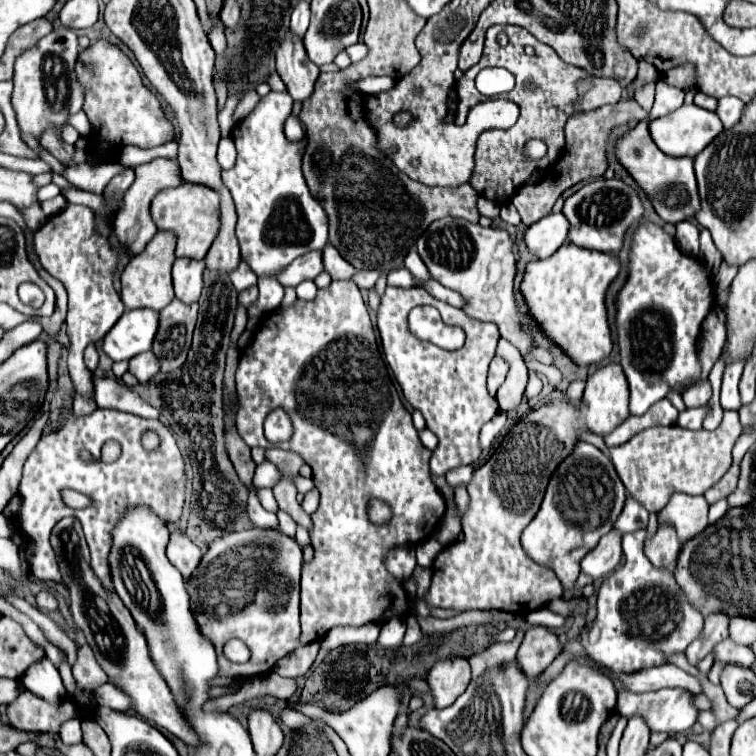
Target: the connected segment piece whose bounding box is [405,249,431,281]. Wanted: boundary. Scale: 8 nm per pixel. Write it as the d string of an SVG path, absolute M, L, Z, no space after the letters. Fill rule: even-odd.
M411 249L411 251L407 253L407 257L405 257L405 267L415 275L417 281L425 281L425 279L431 277L429 271L427 271L427 267L425 267L425 263L421 261L421 257L417 255L415 249Z

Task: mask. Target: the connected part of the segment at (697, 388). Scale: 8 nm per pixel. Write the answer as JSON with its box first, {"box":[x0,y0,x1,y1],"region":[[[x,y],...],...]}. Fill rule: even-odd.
{"box":[683,381,711,409],"region":[[[709,381],[691,385],[691,387],[683,393],[683,401],[685,401],[687,409],[701,407],[701,405],[705,405],[709,399],[711,399],[711,385],[709,385]]]}

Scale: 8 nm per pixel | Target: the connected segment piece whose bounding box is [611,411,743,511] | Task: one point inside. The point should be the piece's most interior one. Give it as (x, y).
(658, 461)

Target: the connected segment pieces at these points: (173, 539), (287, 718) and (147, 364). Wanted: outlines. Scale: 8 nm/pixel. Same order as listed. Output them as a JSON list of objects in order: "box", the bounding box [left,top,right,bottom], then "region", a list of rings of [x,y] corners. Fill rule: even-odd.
[{"box":[167,531,201,579],"region":[[[173,531],[167,543],[167,557],[181,571],[181,575],[189,579],[201,559],[201,549],[191,543],[191,539],[183,531]]]},{"box":[278,709,312,729],"region":[[[292,709],[282,711],[278,717],[278,721],[291,729],[304,728],[305,725],[312,722],[309,717]]]},{"box":[129,351,159,383],"region":[[[151,351],[133,357],[131,363],[129,363],[129,373],[135,375],[139,383],[147,383],[157,371],[159,371],[159,367],[157,367],[157,357],[155,357]]]}]

